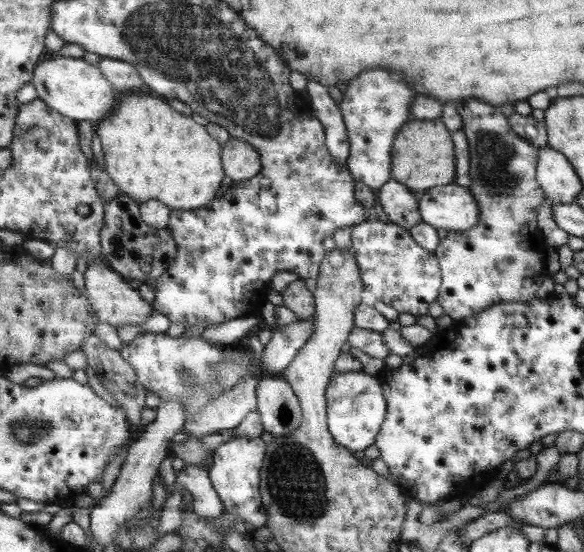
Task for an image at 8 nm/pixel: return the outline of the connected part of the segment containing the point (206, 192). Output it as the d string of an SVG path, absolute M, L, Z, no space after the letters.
M140 92L126 94L122 99L119 100L118 110L114 111L114 114L110 114L109 118L102 120L102 123L95 125L95 135L98 135L102 142L102 149L104 152L104 160L106 164L104 166L104 171L114 180L118 189L128 197L131 197L138 204L146 202L146 200L152 200L152 198L158 198L162 200L168 208L189 211L194 210L195 208L206 207L208 203L214 201L214 196L220 188L220 182L224 178L224 162L221 160L220 148L222 147L221 142L216 142L216 138L212 134L206 132L206 127L196 122L192 117L186 116L185 114L178 112L177 109L174 109L167 100L158 99L150 95L144 95Z

